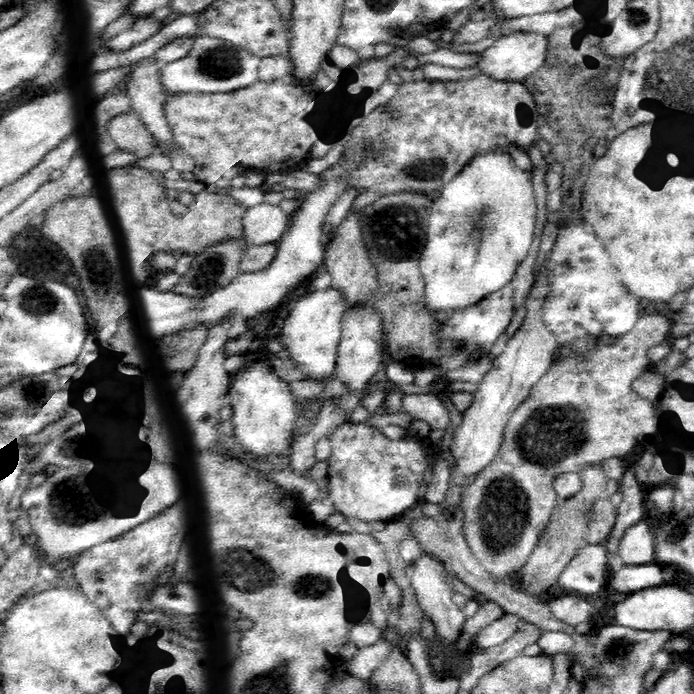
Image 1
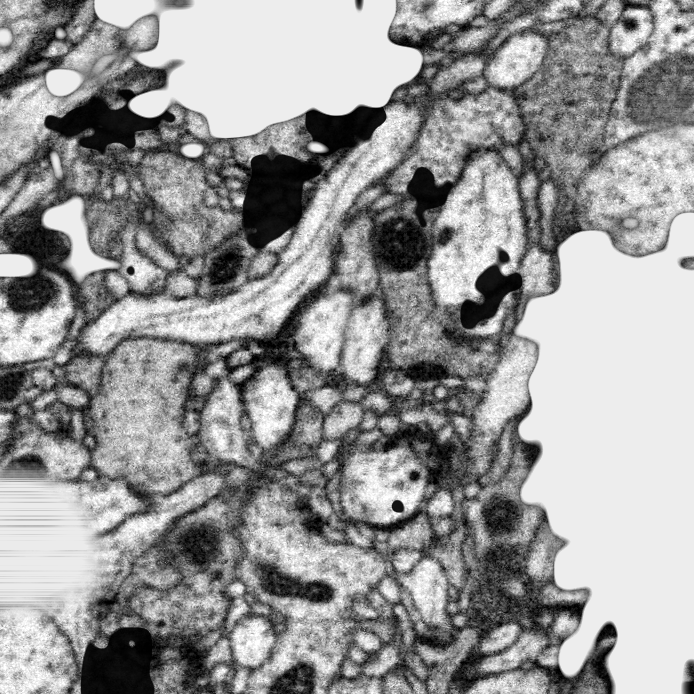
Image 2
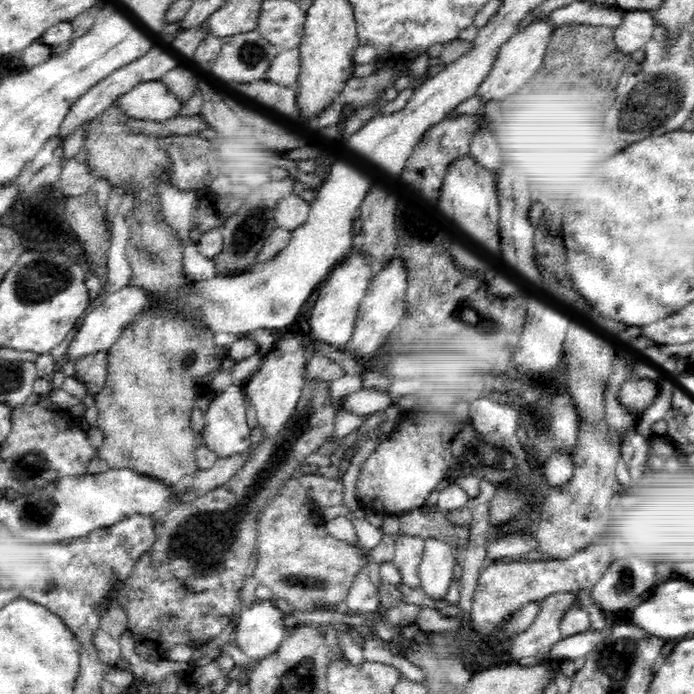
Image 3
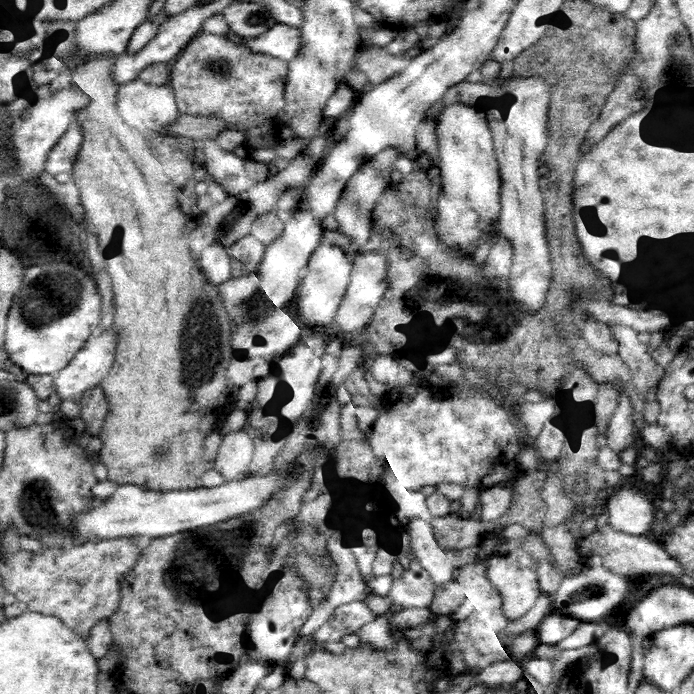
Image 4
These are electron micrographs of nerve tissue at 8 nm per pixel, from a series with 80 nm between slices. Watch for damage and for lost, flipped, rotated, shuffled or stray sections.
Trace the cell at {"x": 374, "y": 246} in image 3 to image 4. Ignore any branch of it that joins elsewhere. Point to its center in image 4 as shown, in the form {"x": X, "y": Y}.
{"x": 354, "y": 210}

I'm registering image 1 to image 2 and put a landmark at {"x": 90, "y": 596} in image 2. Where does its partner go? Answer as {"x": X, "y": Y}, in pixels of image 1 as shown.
{"x": 136, "y": 577}

